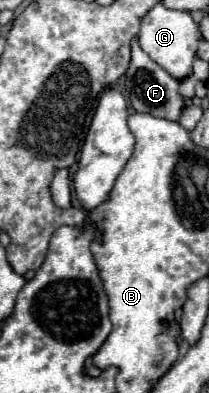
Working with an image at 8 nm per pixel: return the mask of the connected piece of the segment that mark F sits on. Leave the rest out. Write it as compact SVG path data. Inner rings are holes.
M132 40L132 62L130 62L130 68L126 72L126 90L128 90L128 96L130 96L132 108L136 112L142 112L142 114L150 114L150 116L156 116L156 118L178 122L180 112L184 108L184 98L182 98L178 88L180 88L180 82L176 78L172 78L156 62L152 62L142 52L142 48L138 46L138 40Z

